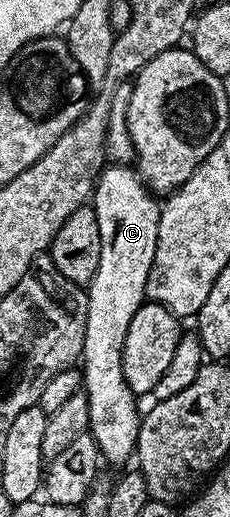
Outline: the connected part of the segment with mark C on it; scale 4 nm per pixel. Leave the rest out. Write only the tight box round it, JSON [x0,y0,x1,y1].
[83,166,161,464]

